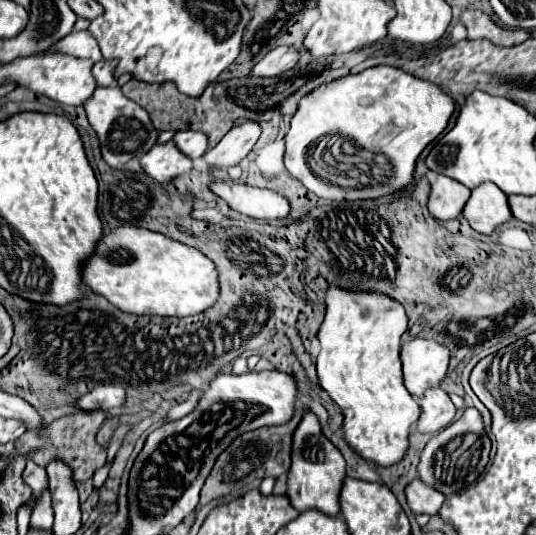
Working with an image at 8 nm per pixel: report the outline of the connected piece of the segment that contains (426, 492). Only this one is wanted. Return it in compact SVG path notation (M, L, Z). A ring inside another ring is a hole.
M416 477L406 487L406 501L408 501L408 507L412 509L412 513L436 515L438 509L442 507L442 503L444 503L444 499L446 499L444 493L426 485L420 477Z

